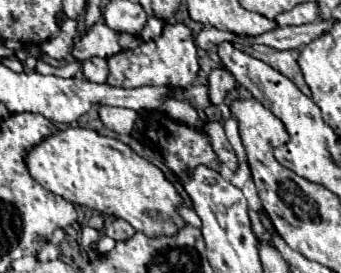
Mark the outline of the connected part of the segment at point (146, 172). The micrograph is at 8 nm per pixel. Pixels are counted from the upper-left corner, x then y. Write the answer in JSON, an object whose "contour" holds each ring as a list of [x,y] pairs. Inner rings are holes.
{"contour":[[[62,129],[32,147],[24,161],[32,179],[50,193],[60,195],[74,205],[120,217],[148,237],[156,237],[158,233],[174,233],[178,225],[184,225],[176,213],[182,199],[164,173],[136,155],[122,141],[100,135],[94,129]]]}

